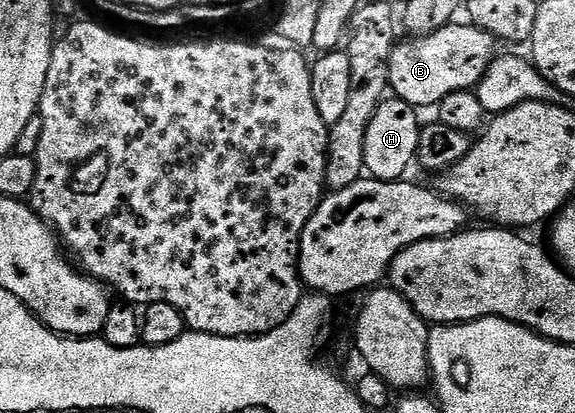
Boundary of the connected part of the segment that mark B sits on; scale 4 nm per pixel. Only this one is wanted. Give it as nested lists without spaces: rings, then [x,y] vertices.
[[[451,22],[450,26],[442,27],[431,35],[407,38],[405,40],[407,43],[399,42],[395,46],[394,52],[390,54],[389,90],[397,98],[405,101],[409,107],[415,109],[437,108],[438,104],[444,101],[444,97],[461,91],[474,91],[487,78],[486,70],[494,63],[496,40],[487,31],[481,31],[479,27],[458,22]]]

